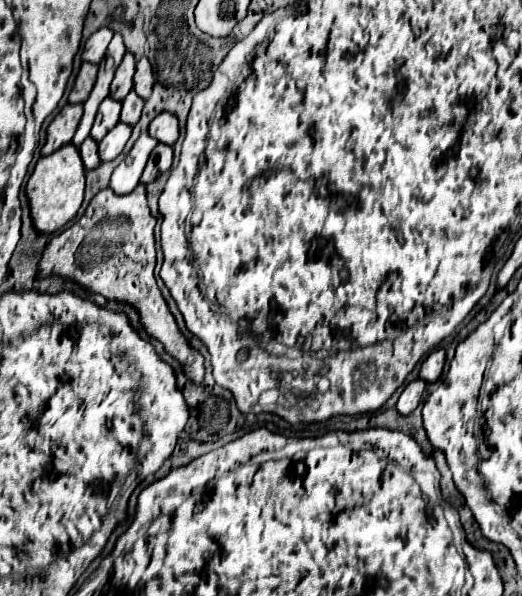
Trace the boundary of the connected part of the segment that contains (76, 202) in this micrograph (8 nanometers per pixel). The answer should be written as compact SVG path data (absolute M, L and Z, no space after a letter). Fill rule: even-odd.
M74 143L64 145L62 149L54 151L48 157L40 157L26 185L32 221L40 233L54 233L62 229L62 225L66 225L78 213L84 199L84 173L86 169L82 165L82 157Z

